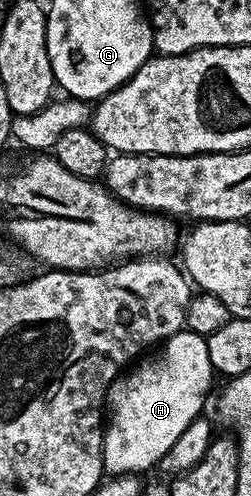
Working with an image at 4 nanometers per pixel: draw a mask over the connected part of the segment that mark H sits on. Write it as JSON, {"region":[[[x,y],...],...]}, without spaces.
{"region":[[[186,328],[178,330],[158,349],[148,353],[142,361],[132,365],[126,373],[116,378],[115,383],[107,389],[105,403],[107,423],[103,432],[104,471],[111,476],[117,474],[139,476],[142,475],[142,470],[157,465],[178,444],[179,437],[194,424],[195,417],[202,412],[203,405],[207,402],[207,393],[211,390],[211,378],[213,379],[213,371],[207,339]]]}

